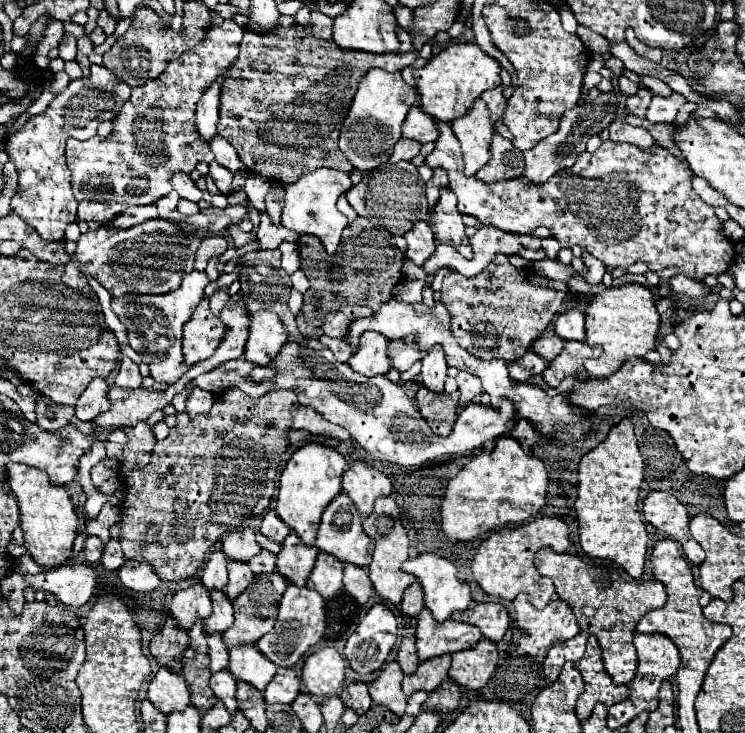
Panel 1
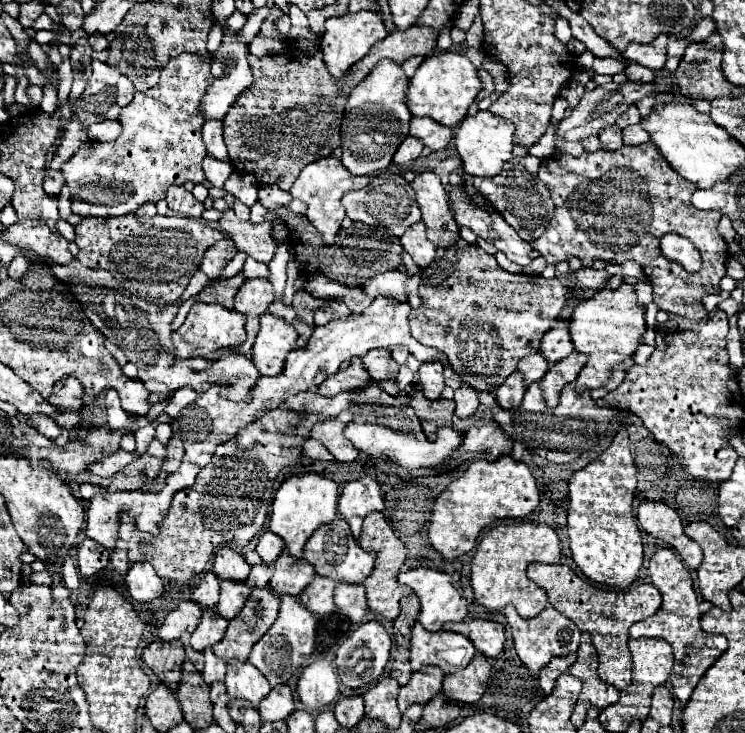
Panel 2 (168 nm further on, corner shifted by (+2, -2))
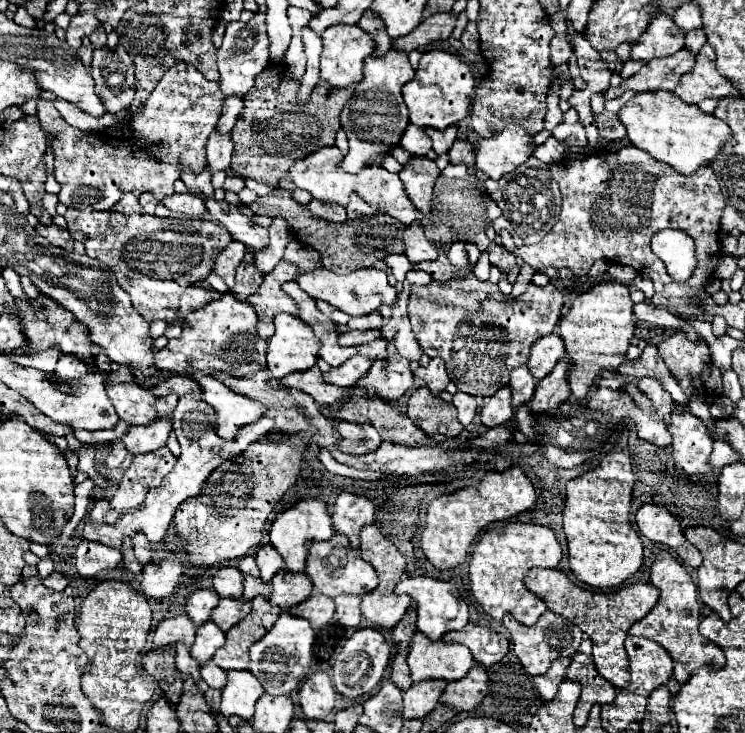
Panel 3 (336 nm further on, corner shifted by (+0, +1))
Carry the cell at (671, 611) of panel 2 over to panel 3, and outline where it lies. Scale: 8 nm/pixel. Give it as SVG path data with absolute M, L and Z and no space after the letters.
M661 550L661 554L655 558L655 562L651 566L651 584L661 590L659 602L645 618L641 618L639 622L635 622L631 626L629 634L631 636L647 636L647 638L655 640L657 644L661 644L673 658L673 664L675 664L673 678L679 684L685 684L691 678L693 670L697 670L705 664L711 664L715 668L723 666L725 652L721 650L721 646L713 644L711 640L707 640L699 634L701 614L699 614L697 586L691 580L691 576L687 574L683 562L679 562L671 552Z

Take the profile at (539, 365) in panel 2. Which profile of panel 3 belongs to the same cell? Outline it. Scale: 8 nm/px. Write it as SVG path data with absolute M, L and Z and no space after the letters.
M525 364L519 366L519 368L515 368L515 370L511 372L509 386L511 386L511 390L513 390L513 406L515 406L515 408L517 408L519 404L531 400L537 382L539 382L539 380L531 374L531 370L529 370Z

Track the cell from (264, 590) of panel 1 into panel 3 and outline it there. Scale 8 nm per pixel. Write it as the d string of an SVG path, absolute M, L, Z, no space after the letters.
M255 596L253 608L247 618L231 626L231 630L227 632L225 646L215 652L215 664L223 670L247 670L249 646L271 630L281 612L283 608L271 606L269 600L265 600L263 596Z

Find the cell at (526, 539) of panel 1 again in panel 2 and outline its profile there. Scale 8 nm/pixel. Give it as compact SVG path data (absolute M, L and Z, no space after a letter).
M511 523L497 525L483 533L481 543L471 561L471 587L475 601L489 611L501 611L507 605L513 605L523 619L537 617L547 605L547 593L525 577L529 563L559 563L561 547L559 537L553 527L537 523Z

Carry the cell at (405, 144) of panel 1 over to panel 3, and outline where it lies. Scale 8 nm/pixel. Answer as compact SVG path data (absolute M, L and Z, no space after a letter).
M407 126L407 130L405 130L399 146L405 152L413 154L413 156L425 156L431 150L431 138L425 134L423 128L419 128L419 126Z

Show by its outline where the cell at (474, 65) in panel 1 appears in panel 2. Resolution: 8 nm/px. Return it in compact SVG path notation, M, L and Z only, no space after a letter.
M443 51L425 57L425 61L417 67L415 77L409 83L405 93L405 103L413 117L429 117L445 127L457 127L463 119L477 93L481 91L481 79L465 55Z

